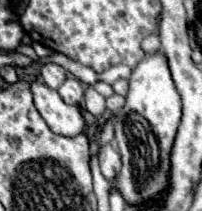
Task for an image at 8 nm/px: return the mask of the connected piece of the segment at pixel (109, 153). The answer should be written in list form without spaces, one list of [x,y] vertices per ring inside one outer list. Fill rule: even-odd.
[[[106,144],[100,150],[100,168],[102,168],[102,174],[104,174],[106,180],[114,180],[116,174],[118,174],[118,170],[122,168],[120,154],[110,144]]]

